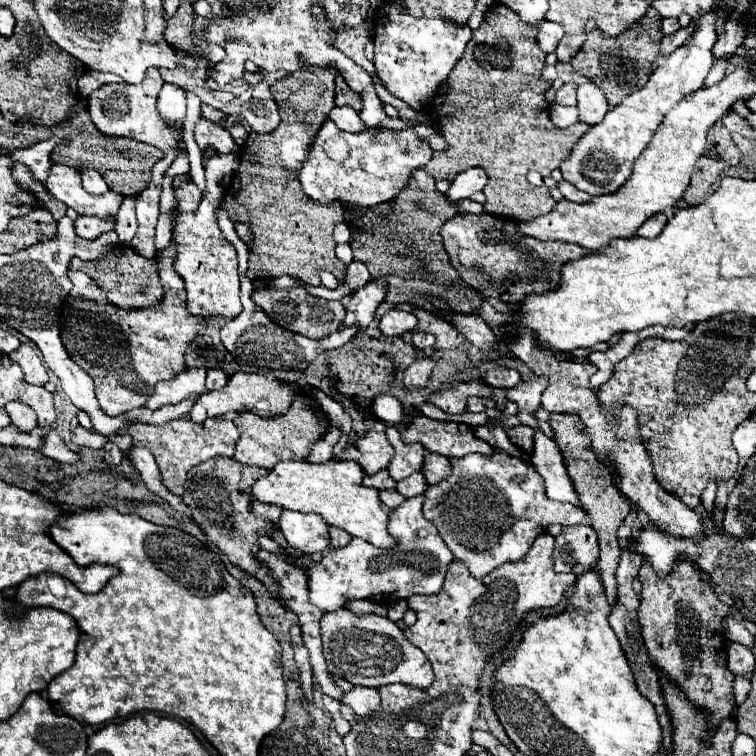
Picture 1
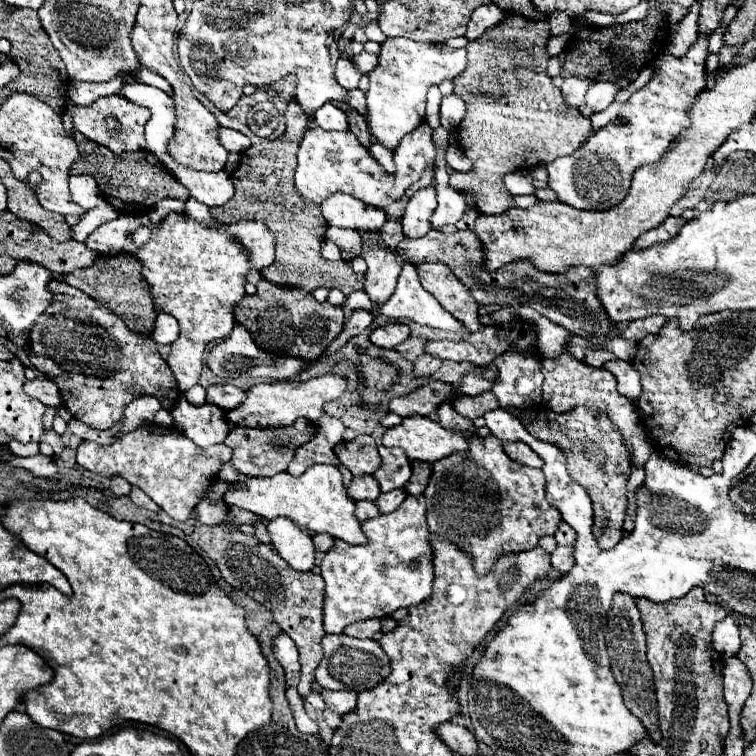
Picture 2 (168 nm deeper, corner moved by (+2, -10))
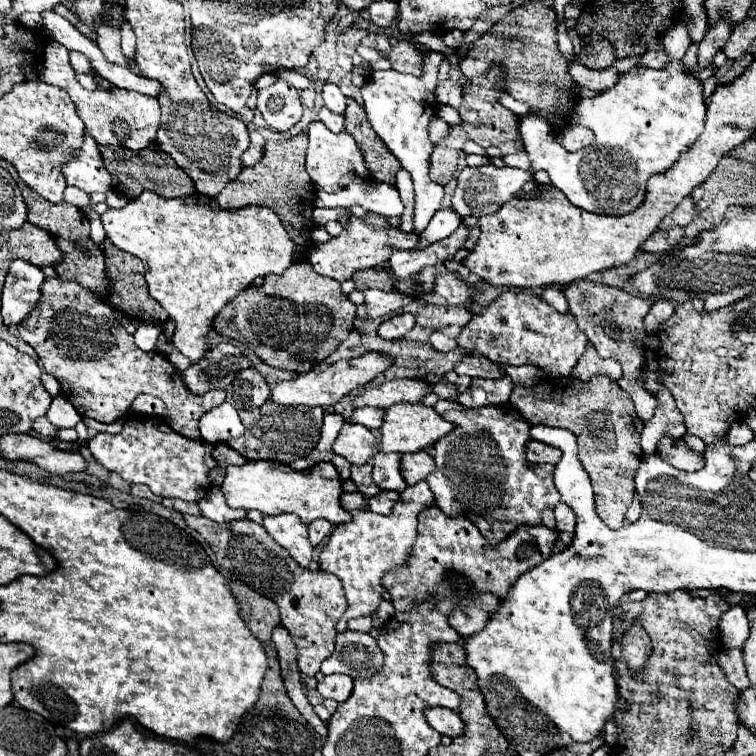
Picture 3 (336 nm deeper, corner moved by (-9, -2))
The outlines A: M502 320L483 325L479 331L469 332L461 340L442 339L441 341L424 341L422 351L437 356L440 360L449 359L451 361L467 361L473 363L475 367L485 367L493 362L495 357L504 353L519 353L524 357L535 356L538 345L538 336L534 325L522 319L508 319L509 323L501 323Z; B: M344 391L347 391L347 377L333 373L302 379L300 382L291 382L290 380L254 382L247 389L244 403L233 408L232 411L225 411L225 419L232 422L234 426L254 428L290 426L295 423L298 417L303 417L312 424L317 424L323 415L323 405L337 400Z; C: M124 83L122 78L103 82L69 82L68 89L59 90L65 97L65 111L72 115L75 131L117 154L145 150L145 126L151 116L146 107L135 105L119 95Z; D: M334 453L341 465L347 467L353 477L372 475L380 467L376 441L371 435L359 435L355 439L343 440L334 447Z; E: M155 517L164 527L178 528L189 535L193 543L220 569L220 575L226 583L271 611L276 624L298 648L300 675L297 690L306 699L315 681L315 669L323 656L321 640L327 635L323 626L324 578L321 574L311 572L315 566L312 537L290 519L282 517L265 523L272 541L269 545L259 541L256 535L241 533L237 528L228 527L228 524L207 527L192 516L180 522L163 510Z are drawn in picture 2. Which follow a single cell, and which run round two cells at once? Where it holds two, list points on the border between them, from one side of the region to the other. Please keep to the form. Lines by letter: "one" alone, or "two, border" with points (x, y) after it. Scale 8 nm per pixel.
A: one
B: one
C: two, border (67, 89), (67, 95), (78, 105), (89, 105), (100, 96), (112, 93), (118, 94)
D: one
E: two, border (271, 543), (278, 554), (290, 566), (296, 570), (310, 571)

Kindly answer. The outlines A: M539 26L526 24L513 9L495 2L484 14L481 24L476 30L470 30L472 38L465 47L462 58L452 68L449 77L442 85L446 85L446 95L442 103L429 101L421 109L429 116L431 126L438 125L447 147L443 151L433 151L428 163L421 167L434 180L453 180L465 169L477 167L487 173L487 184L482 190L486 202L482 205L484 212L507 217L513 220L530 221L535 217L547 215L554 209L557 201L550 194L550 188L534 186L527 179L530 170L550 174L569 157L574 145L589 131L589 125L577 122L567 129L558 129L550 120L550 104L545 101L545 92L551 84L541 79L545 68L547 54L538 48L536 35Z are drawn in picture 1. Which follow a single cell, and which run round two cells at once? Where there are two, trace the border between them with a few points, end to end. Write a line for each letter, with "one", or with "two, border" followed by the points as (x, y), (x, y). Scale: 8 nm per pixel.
A: one

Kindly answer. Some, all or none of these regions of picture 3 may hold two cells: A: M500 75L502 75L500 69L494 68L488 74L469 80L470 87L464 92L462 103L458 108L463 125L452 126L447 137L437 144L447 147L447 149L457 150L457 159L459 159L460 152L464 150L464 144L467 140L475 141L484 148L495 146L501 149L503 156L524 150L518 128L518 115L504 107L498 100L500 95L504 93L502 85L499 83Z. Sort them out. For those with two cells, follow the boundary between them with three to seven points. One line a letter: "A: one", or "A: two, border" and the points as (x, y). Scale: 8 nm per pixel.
A: one

